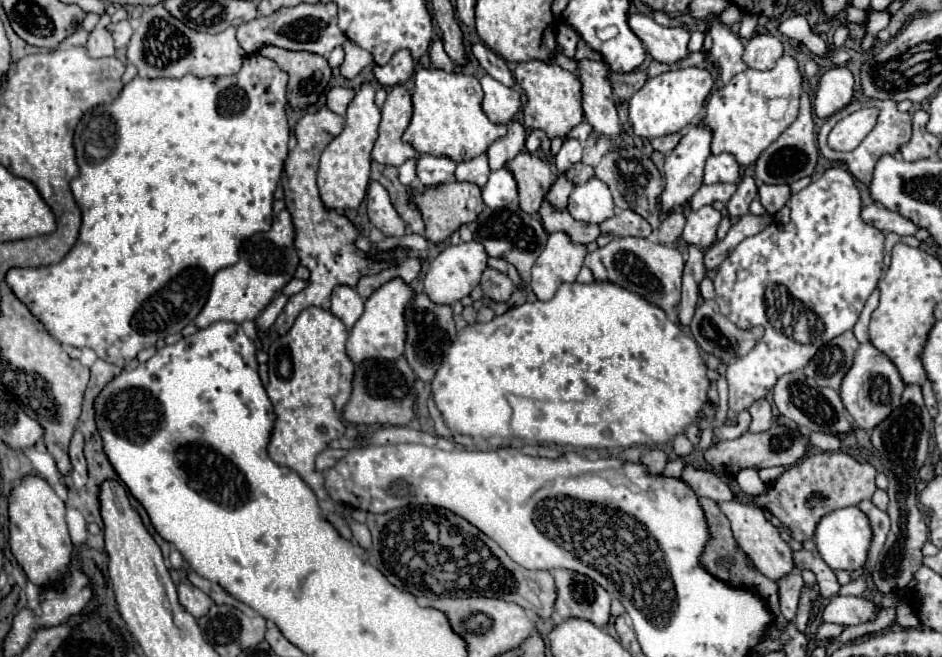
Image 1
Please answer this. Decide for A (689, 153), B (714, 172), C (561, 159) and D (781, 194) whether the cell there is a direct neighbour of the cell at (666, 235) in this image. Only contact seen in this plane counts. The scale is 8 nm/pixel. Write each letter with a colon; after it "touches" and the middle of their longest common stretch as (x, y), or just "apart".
A: touches (671, 211)
B: apart
C: apart
D: apart

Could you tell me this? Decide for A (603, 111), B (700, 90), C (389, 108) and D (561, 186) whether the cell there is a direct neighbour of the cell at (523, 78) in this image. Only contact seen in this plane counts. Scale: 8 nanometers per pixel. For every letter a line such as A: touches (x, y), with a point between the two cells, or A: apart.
A: touches (581, 97)
B: apart
C: apart
D: apart

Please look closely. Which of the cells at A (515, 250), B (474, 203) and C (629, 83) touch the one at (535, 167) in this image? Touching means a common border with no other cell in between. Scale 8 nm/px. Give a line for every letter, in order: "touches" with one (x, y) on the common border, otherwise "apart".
A: touches (525, 211)
B: apart
C: apart

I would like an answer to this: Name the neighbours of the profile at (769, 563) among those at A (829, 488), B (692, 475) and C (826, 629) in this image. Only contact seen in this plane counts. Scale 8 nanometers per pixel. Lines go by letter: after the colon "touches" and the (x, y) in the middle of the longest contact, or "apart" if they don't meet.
A: touches (757, 505)
B: touches (726, 500)
C: apart

